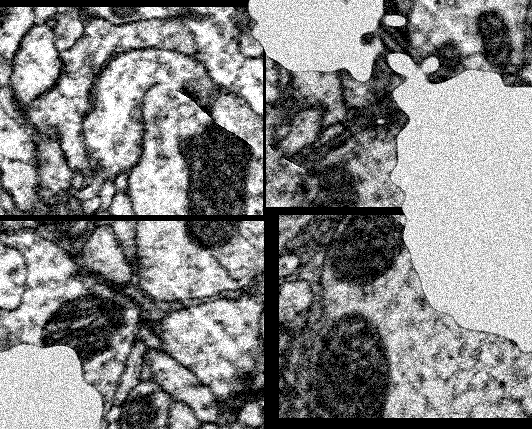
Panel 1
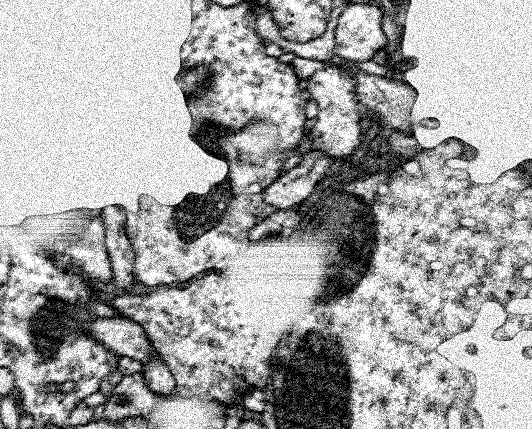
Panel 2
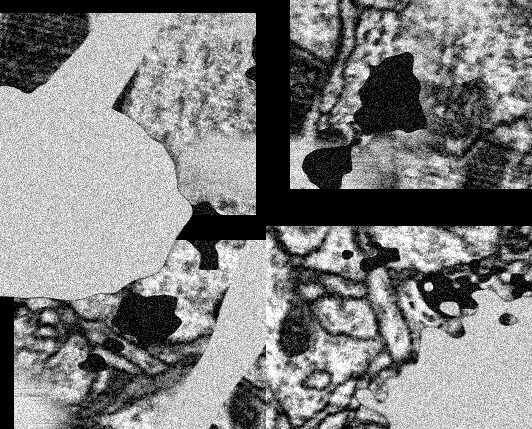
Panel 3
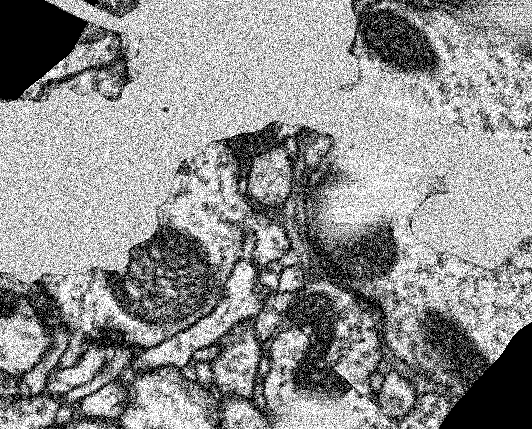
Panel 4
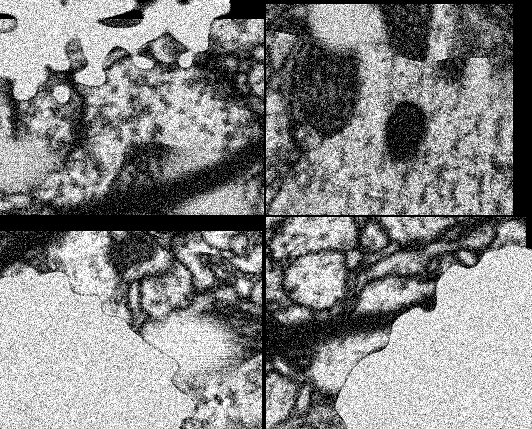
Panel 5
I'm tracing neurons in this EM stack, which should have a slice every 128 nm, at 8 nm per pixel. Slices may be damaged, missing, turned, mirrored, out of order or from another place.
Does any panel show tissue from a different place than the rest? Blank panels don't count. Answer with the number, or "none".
none

